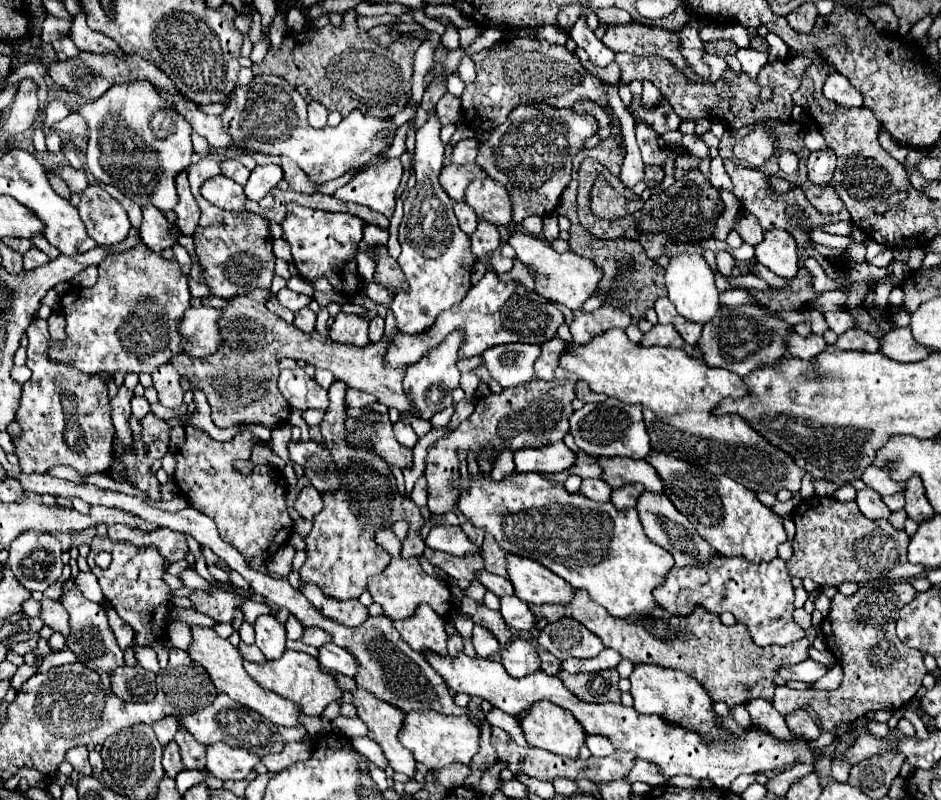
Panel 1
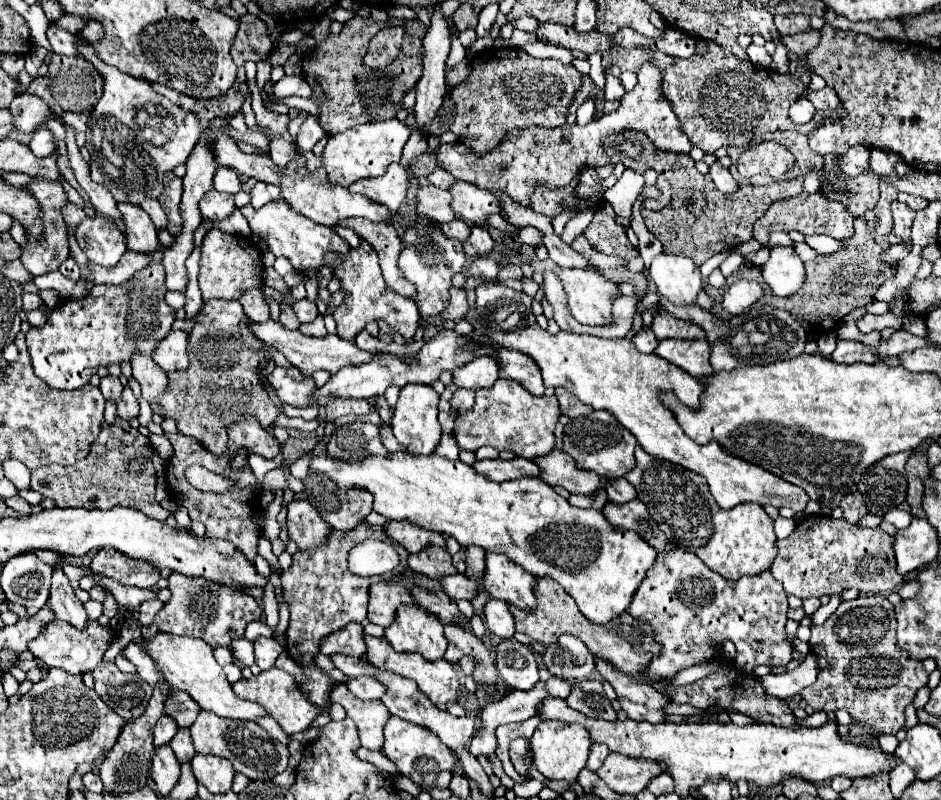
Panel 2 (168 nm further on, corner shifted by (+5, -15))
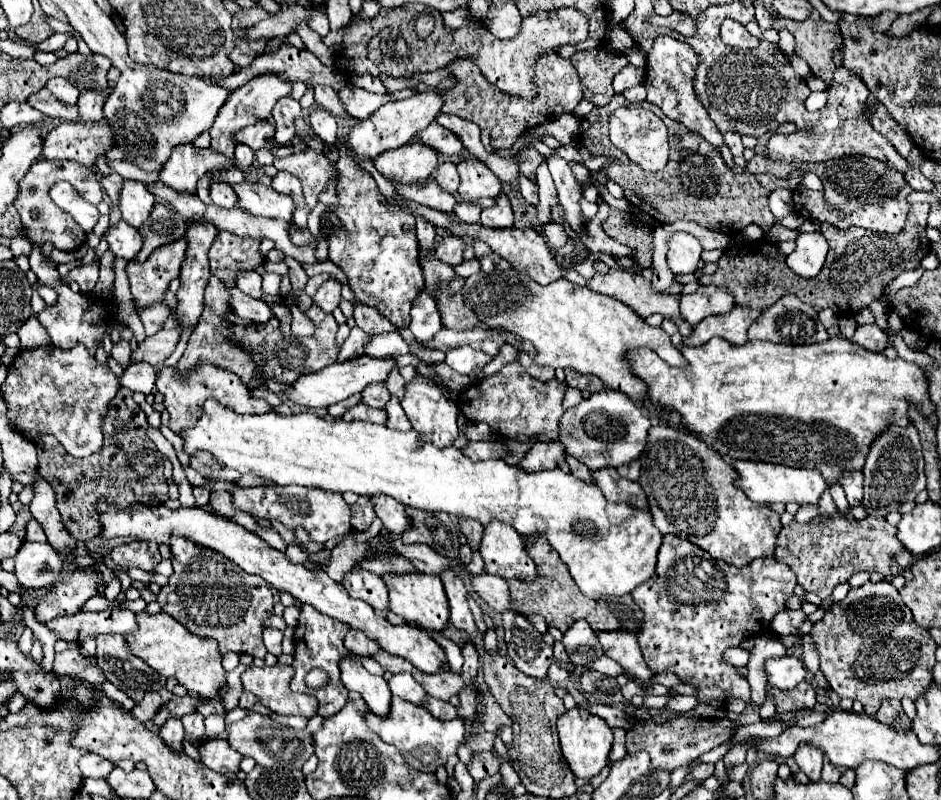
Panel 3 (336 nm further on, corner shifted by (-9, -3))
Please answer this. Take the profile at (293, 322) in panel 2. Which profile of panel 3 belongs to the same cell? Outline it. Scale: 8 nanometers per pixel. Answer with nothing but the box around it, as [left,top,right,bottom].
[283,256,307,290]

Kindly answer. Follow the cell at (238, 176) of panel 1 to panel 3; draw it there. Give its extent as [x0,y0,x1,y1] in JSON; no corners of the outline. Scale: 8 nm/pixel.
[235,144,255,172]

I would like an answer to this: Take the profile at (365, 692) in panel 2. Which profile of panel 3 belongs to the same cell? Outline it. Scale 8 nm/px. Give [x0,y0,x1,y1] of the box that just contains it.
[389,672,427,706]

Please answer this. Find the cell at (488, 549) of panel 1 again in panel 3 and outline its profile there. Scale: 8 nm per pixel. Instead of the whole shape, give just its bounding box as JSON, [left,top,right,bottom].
[459,520,483,550]

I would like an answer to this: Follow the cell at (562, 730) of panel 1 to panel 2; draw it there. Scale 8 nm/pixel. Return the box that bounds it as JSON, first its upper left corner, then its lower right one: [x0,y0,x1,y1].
[529,720,591,782]

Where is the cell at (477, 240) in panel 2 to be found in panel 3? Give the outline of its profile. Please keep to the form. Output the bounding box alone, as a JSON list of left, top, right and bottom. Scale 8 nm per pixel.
[481,192,513,228]

